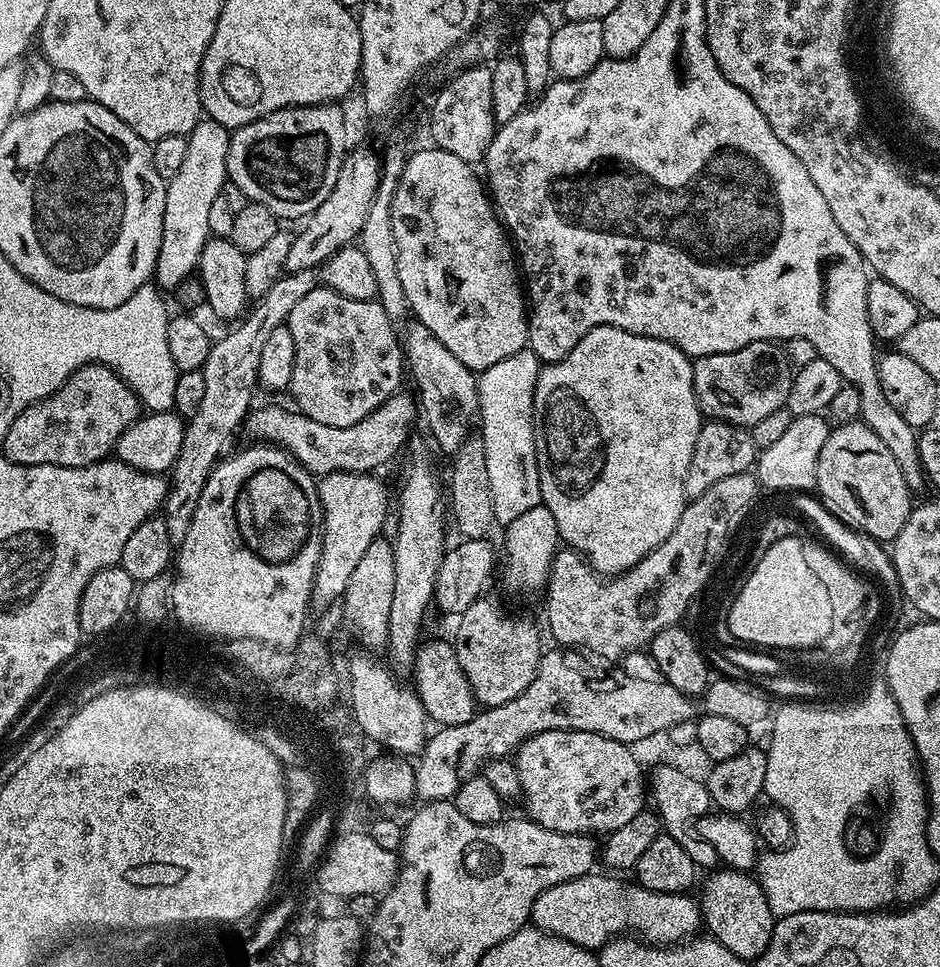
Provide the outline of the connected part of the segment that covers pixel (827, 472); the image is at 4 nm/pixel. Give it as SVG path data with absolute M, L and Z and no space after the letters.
M862 422L838 424L829 431L826 446L818 454L815 491L819 501L845 527L879 542L895 540L914 507L914 494L902 478L894 454Z

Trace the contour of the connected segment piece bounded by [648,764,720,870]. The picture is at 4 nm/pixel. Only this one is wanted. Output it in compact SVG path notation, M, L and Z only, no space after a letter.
M658 764L649 771L648 790L651 799L652 796L654 798L656 804L654 806L663 831L682 846L682 850L689 854L690 860L696 864L697 869L715 869L720 862L717 852L711 843L700 835L697 828L697 822L709 815L712 808L707 785L687 777L672 766Z

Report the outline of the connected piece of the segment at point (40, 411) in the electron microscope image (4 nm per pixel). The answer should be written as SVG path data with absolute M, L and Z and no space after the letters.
M87 364L79 368L54 394L45 400L31 404L18 418L14 418L14 426L6 434L6 442L2 446L2 455L16 464L38 466L66 466L81 468L97 464L99 460L109 459L113 455L118 438L142 415L142 405L133 388L129 388L113 368L104 364Z

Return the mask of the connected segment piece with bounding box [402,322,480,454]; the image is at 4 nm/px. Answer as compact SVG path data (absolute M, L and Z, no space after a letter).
M412 322L407 325L408 333L402 336L402 355L406 361L407 371L412 372L416 383L415 395L422 420L428 423L428 432L436 439L436 444L447 454L454 454L473 435L474 425L478 420L480 403L476 382L477 373L466 367L430 330L422 323Z

